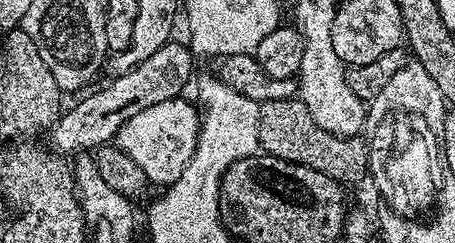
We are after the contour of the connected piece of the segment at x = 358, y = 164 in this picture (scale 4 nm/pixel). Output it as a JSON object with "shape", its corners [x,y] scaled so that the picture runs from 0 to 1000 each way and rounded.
{"shape":[[[657,403],[574,424],[567,568],[574,613],[587,638],[699,700],[741,741],[749,765],[789,761],[811,720],[807,588],[791,560],[736,560],[708,535],[690,486],[681,486],[681,453],[673,453]]]}

